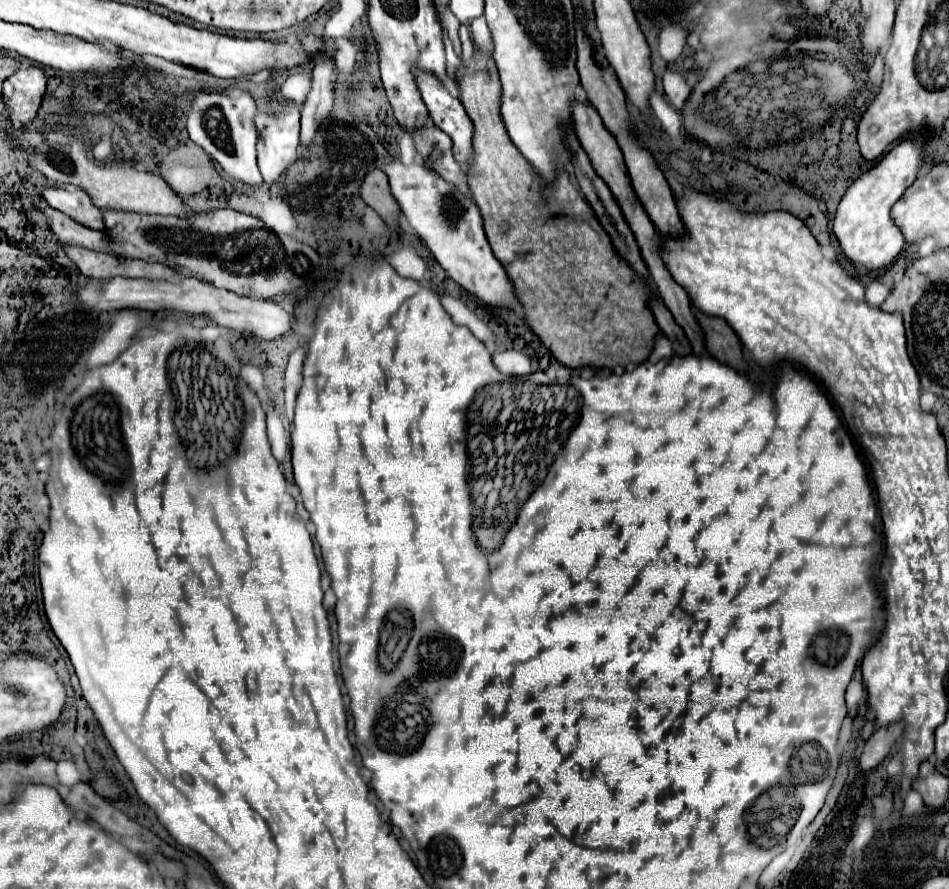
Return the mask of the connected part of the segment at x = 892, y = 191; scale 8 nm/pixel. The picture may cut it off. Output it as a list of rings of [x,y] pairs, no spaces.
[[[911,139],[897,143],[873,169],[861,173],[843,195],[837,215],[833,219],[833,233],[843,253],[867,271],[887,267],[901,251],[905,239],[899,227],[891,219],[891,207],[901,199],[903,191],[915,181],[925,165],[925,149],[915,145]]]

